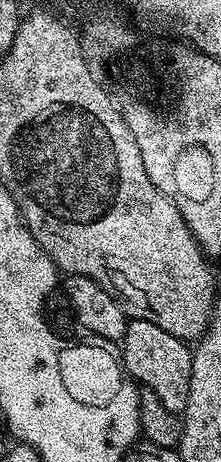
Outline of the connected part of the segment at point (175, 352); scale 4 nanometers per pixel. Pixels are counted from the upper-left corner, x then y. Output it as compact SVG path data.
M131 319L126 326L125 338L120 341L120 359L127 373L142 388L152 390L152 394L156 394L156 398L160 398L160 402L164 402L167 410L180 414L186 409L188 406L188 386L192 382L192 352L187 341L168 334L168 330L160 330L160 326L147 320Z

